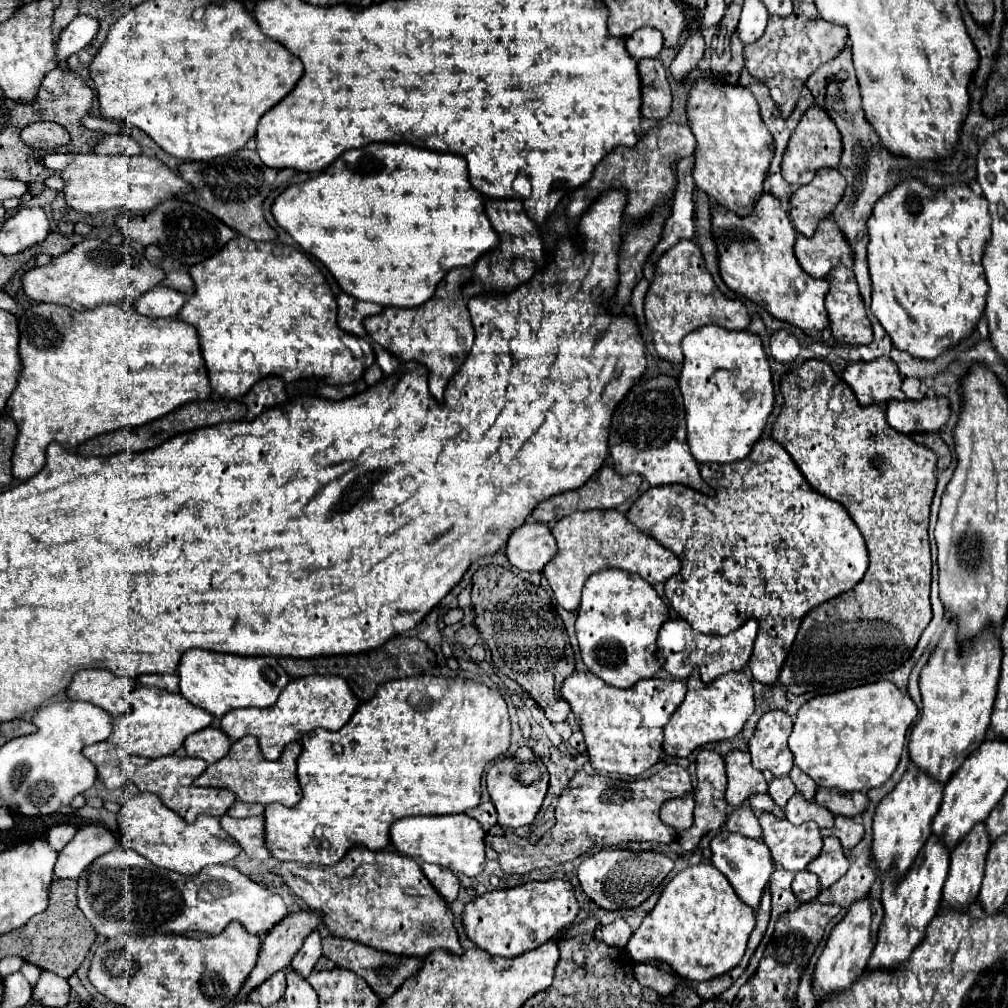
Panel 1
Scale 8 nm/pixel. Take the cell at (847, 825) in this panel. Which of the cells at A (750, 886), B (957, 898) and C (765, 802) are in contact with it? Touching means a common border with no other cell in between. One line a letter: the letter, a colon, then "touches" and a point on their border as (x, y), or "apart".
A: apart
B: apart
C: apart

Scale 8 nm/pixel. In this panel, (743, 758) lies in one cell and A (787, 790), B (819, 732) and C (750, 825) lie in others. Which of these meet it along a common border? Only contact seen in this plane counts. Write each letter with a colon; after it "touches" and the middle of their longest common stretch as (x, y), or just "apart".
A: touches (766, 781)
B: apart
C: touches (737, 806)

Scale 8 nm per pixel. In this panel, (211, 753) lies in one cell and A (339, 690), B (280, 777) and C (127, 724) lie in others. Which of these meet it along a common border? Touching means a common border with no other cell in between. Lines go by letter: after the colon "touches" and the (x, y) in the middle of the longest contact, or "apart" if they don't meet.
A: touches (223, 731)
B: touches (221, 757)
C: touches (197, 731)

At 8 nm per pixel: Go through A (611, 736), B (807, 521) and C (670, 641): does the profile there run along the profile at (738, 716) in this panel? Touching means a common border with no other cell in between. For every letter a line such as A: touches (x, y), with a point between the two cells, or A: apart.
A: touches (672, 714)
B: touches (750, 673)
C: touches (714, 678)

